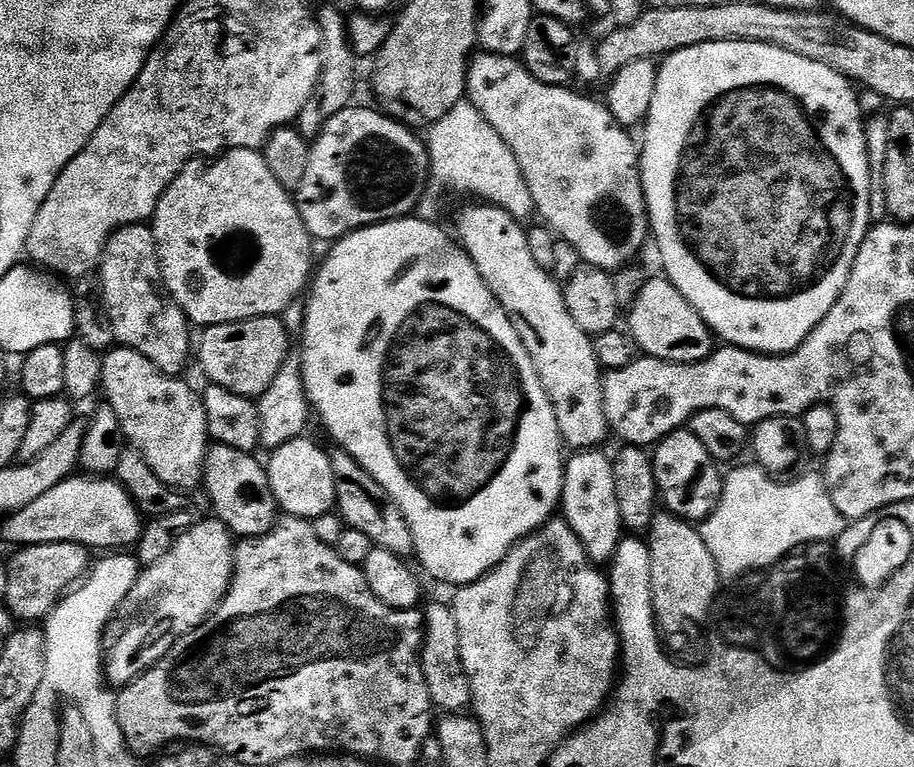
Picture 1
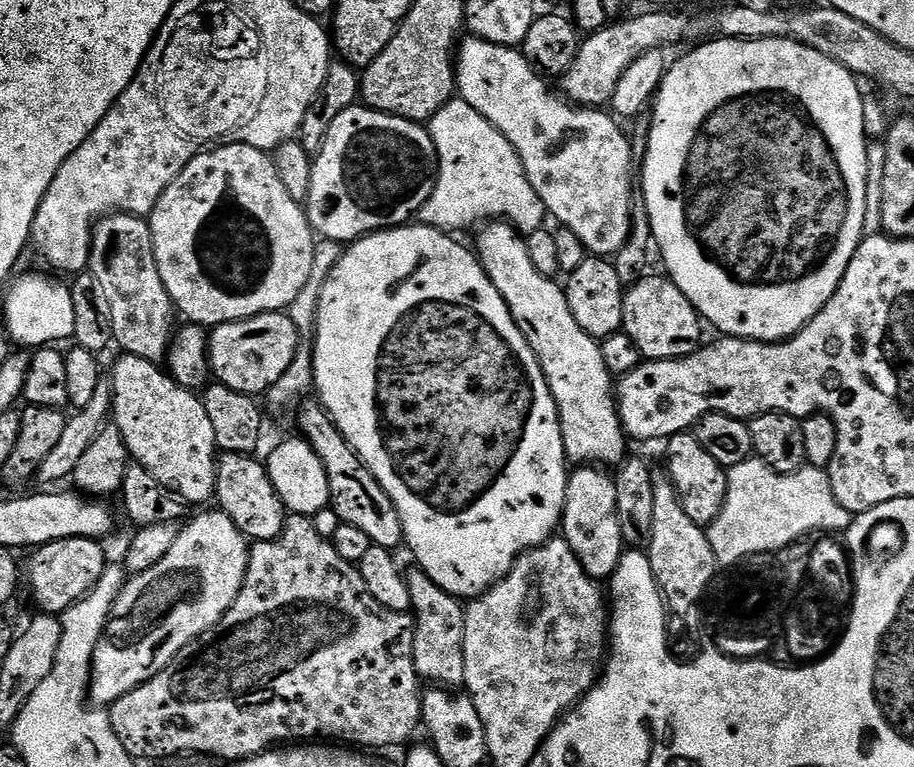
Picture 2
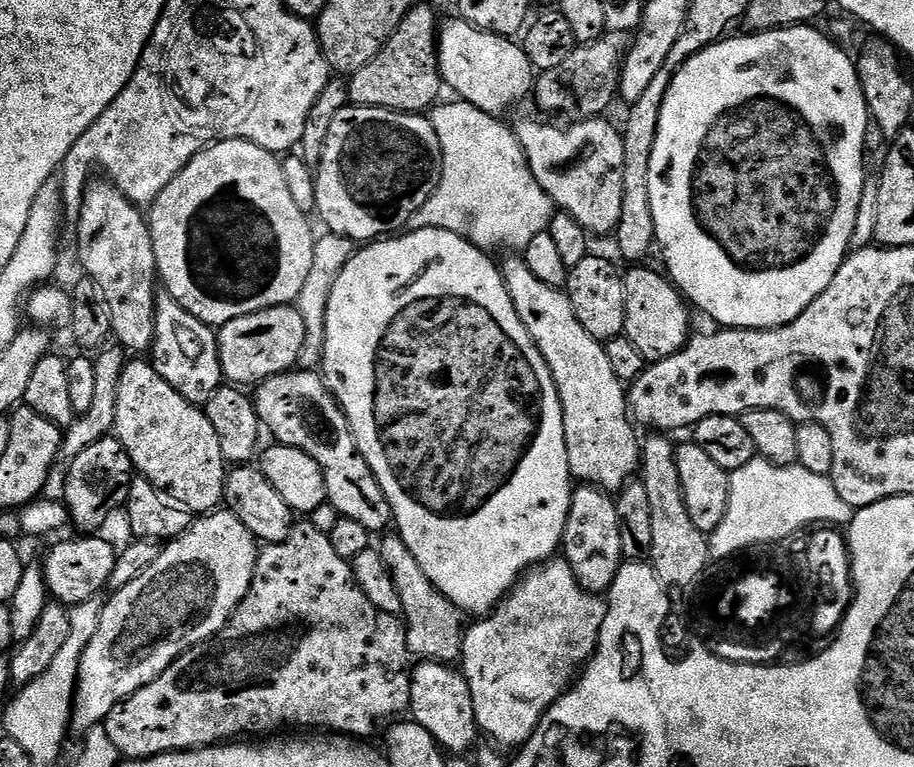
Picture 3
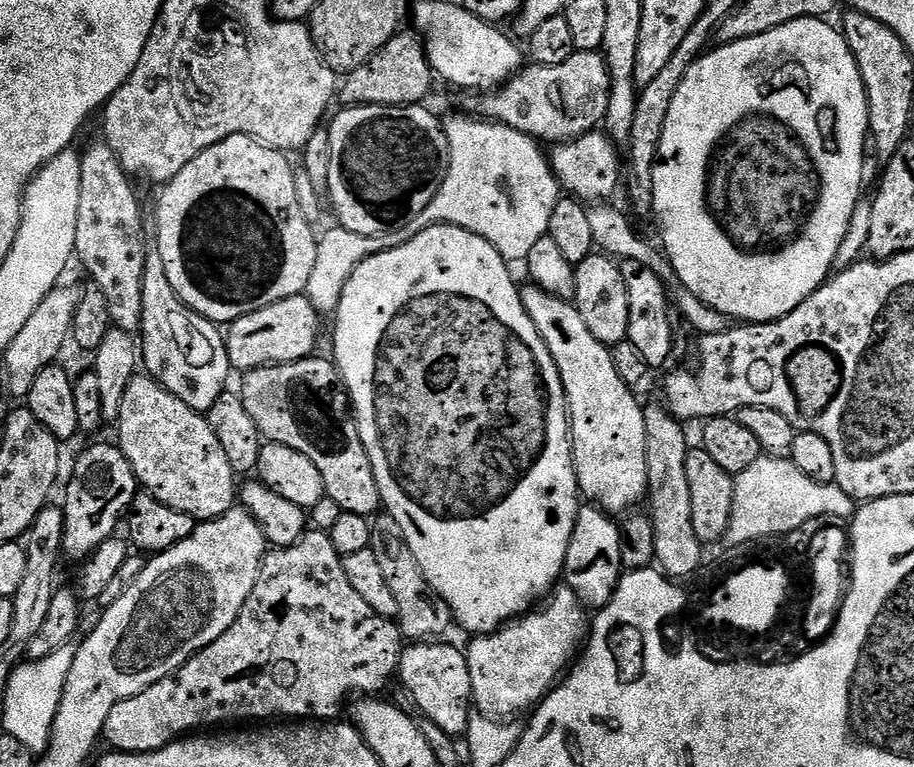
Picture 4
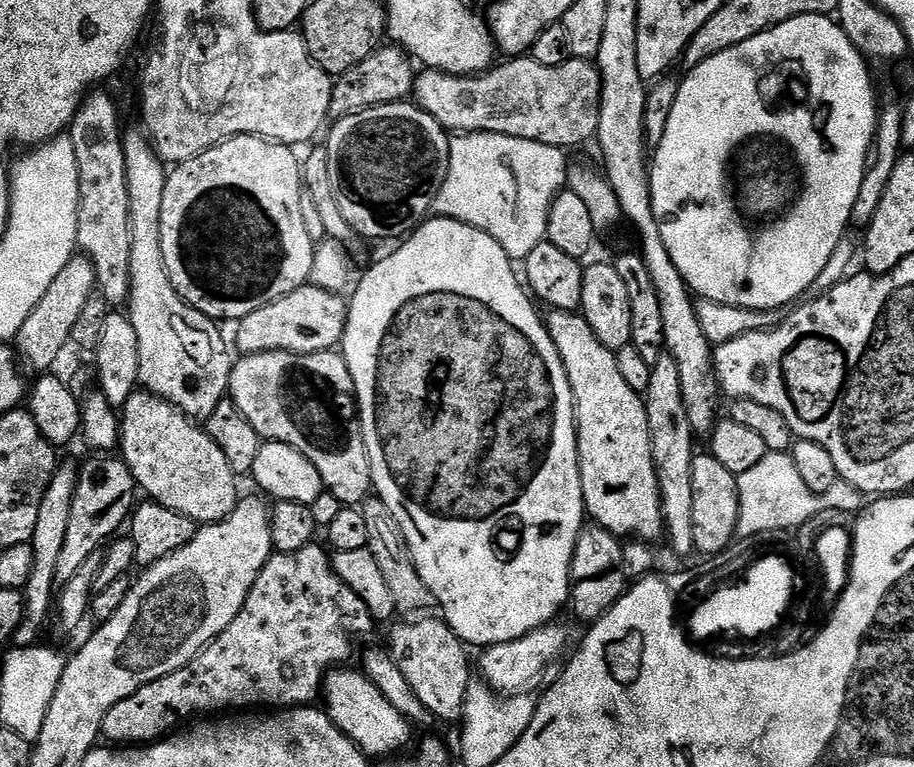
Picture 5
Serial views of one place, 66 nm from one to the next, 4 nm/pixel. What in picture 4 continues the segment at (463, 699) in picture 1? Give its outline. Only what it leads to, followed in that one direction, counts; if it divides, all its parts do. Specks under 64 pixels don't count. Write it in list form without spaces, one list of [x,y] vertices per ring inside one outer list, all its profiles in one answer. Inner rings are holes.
[[[380,514],[372,520],[372,549],[378,558],[382,575],[385,576],[390,590],[398,605],[395,621],[400,625],[400,635],[408,642],[432,642],[444,638],[451,628],[454,628],[450,606],[426,582],[426,574],[422,574],[422,566],[418,566],[418,558],[410,554],[410,546],[402,534],[402,526],[394,522],[387,514]]]

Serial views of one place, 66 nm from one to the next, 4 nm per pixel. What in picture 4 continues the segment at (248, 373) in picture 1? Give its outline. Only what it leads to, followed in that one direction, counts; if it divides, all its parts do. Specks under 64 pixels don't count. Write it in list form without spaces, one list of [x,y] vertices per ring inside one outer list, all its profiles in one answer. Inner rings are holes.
[[[304,294],[290,296],[270,306],[256,306],[231,321],[226,328],[228,361],[233,369],[247,374],[254,368],[267,368],[274,364],[289,364],[313,355],[320,330],[322,316]]]

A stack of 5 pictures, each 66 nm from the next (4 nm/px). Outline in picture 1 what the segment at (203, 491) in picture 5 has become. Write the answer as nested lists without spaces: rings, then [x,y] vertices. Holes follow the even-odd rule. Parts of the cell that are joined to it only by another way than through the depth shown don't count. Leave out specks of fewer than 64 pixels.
[[[113,347],[111,350],[103,353],[102,359],[104,361],[104,365],[102,366],[102,378],[100,379],[102,396],[108,399],[105,400],[107,407],[112,408],[114,414],[118,414],[118,422],[122,422],[125,441],[127,441],[131,447],[135,448],[137,452],[141,452],[141,454],[144,455],[146,462],[150,462],[150,470],[154,470],[154,474],[158,474],[158,478],[161,478],[167,485],[181,490],[189,490],[188,488],[192,488],[195,485],[197,487],[204,478],[204,460],[208,457],[210,447],[210,437],[208,427],[206,426],[206,410],[204,409],[204,401],[201,393],[199,391],[195,392],[195,390],[187,384],[187,379],[177,378],[175,376],[163,376],[154,366],[154,362],[142,358],[142,354],[138,354],[129,348]]]

